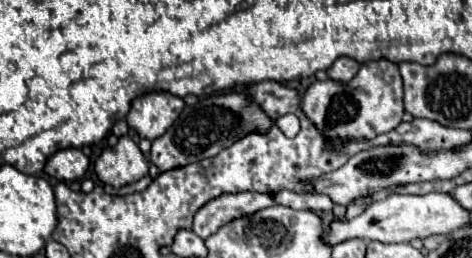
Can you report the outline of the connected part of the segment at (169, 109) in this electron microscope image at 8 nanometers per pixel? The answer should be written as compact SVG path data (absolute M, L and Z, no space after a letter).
M147 93L133 99L125 121L139 137L153 141L175 123L183 107L183 99L173 97L171 93Z

